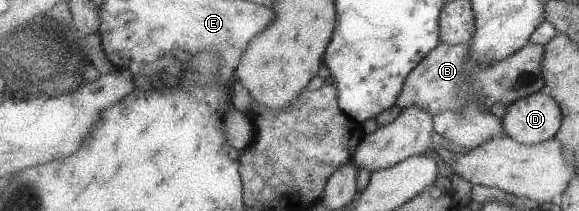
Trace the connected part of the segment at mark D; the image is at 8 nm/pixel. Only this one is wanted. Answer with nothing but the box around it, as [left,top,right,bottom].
[503,90,563,144]

